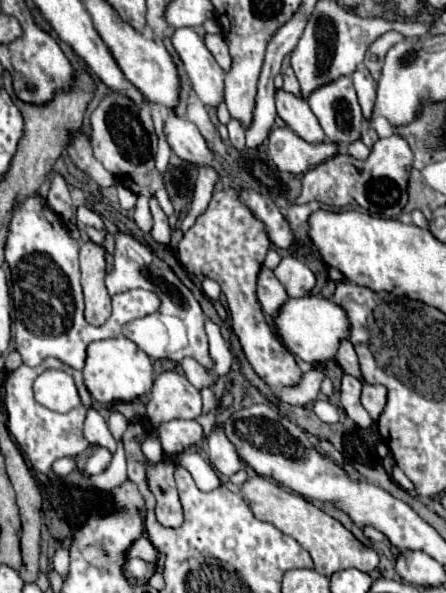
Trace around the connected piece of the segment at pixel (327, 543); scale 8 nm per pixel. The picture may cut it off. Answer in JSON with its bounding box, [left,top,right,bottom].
[240,476,378,576]

